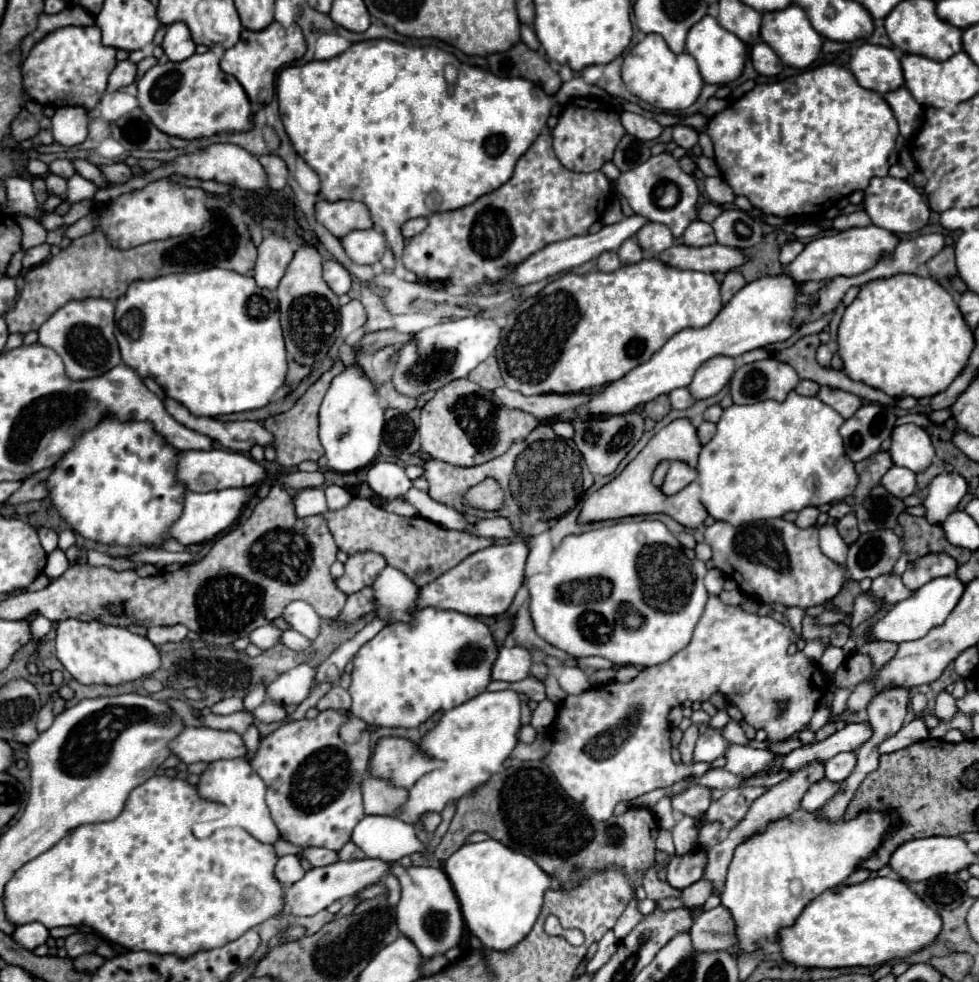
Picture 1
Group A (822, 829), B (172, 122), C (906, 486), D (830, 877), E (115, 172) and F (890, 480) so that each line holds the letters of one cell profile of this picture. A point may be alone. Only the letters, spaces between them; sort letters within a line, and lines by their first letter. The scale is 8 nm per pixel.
A D
B
C F
E

